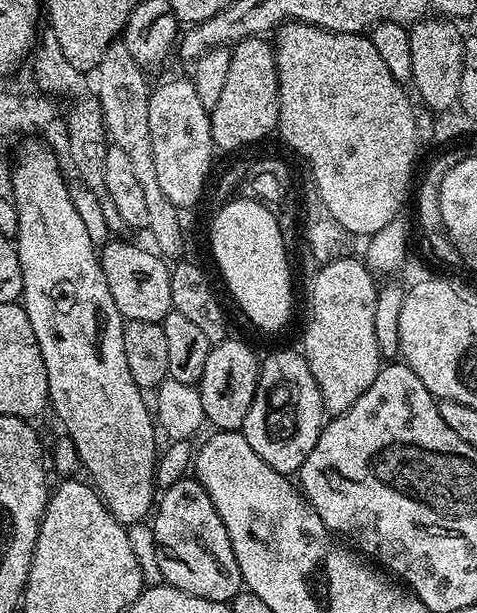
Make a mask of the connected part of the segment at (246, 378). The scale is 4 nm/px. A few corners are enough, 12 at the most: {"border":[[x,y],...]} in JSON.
{"border":[[239,339],[212,346],[197,384],[203,417],[239,431],[260,356]]}

